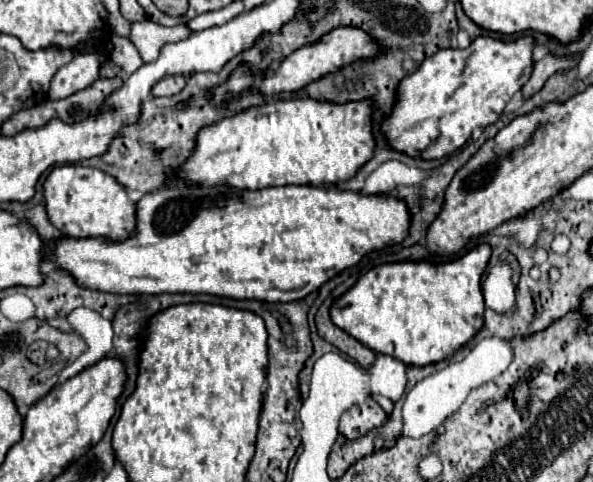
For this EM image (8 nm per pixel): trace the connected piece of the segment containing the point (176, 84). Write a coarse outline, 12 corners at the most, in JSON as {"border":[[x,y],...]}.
{"border":[[167,76],[153,96],[173,96],[185,88],[183,76]]}

